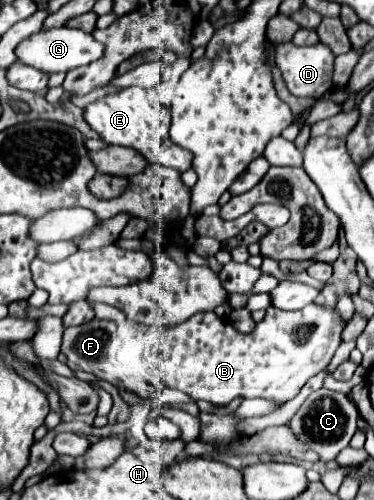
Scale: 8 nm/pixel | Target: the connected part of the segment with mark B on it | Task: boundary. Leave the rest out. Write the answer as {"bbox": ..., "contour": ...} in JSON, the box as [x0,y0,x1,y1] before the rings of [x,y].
{"bbox":[135,303,343,405],"contour":[[[313,303],[301,311],[279,311],[269,307],[265,319],[257,323],[255,331],[249,335],[235,331],[227,319],[219,319],[215,313],[197,313],[189,317],[189,321],[177,325],[175,329],[157,331],[145,325],[135,325],[135,331],[147,333],[145,337],[155,341],[151,345],[153,353],[149,365],[151,365],[151,373],[157,379],[161,379],[165,387],[179,389],[193,399],[211,401],[215,405],[227,405],[235,397],[243,397],[243,399],[261,397],[277,405],[283,405],[285,401],[293,399],[313,375],[321,373],[329,365],[329,361],[333,359],[341,343],[343,323],[339,321],[335,309],[325,309]]]}

